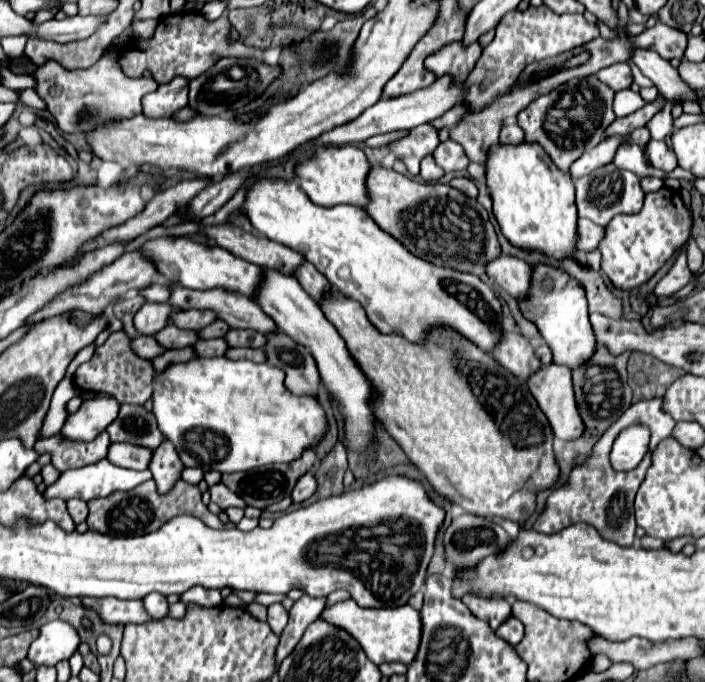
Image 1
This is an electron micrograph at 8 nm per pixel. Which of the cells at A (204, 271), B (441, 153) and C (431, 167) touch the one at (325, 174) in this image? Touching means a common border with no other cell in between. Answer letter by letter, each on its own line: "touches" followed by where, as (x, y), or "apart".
A: apart
B: apart
C: apart

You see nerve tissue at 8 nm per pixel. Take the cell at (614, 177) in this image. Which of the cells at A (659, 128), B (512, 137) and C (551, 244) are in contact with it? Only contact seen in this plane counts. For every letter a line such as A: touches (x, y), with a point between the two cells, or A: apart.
A: apart
B: apart
C: touches (574, 198)

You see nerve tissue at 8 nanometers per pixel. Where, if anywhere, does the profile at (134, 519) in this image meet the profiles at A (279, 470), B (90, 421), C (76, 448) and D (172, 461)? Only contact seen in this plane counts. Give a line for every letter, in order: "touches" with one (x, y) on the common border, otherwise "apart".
A: apart
B: apart
C: apart
D: touches (157, 490)

